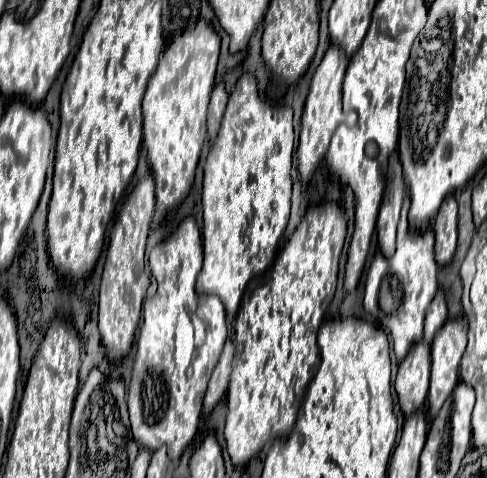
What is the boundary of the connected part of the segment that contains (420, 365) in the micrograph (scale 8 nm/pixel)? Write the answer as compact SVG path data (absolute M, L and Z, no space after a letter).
M421 340L407 352L403 362L399 364L399 372L395 378L395 392L399 398L401 412L405 416L417 412L427 398L427 388L429 388L429 368L431 368L431 358L429 358L431 346Z

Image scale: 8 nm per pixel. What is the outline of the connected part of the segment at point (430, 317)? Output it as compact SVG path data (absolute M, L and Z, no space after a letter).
M439 288L439 292L435 294L435 300L429 304L429 308L427 308L427 316L425 316L425 336L423 336L423 338L425 338L427 342L433 340L435 332L443 326L445 318L447 318L445 294L443 294L443 290Z

